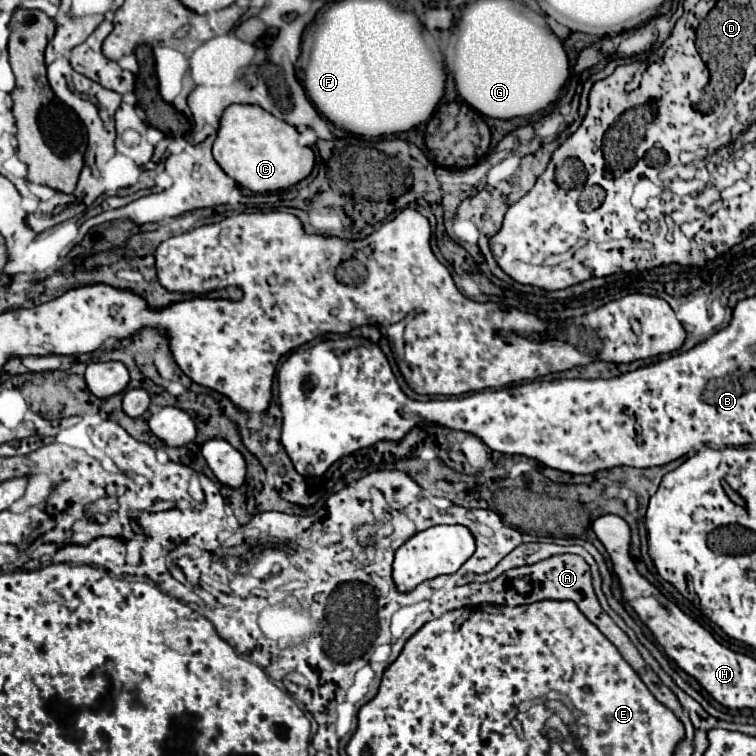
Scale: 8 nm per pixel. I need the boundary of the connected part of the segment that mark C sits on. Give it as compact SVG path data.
M230 105L222 113L214 159L240 187L256 193L288 189L306 179L314 167L314 151L298 143L298 131L258 105Z

